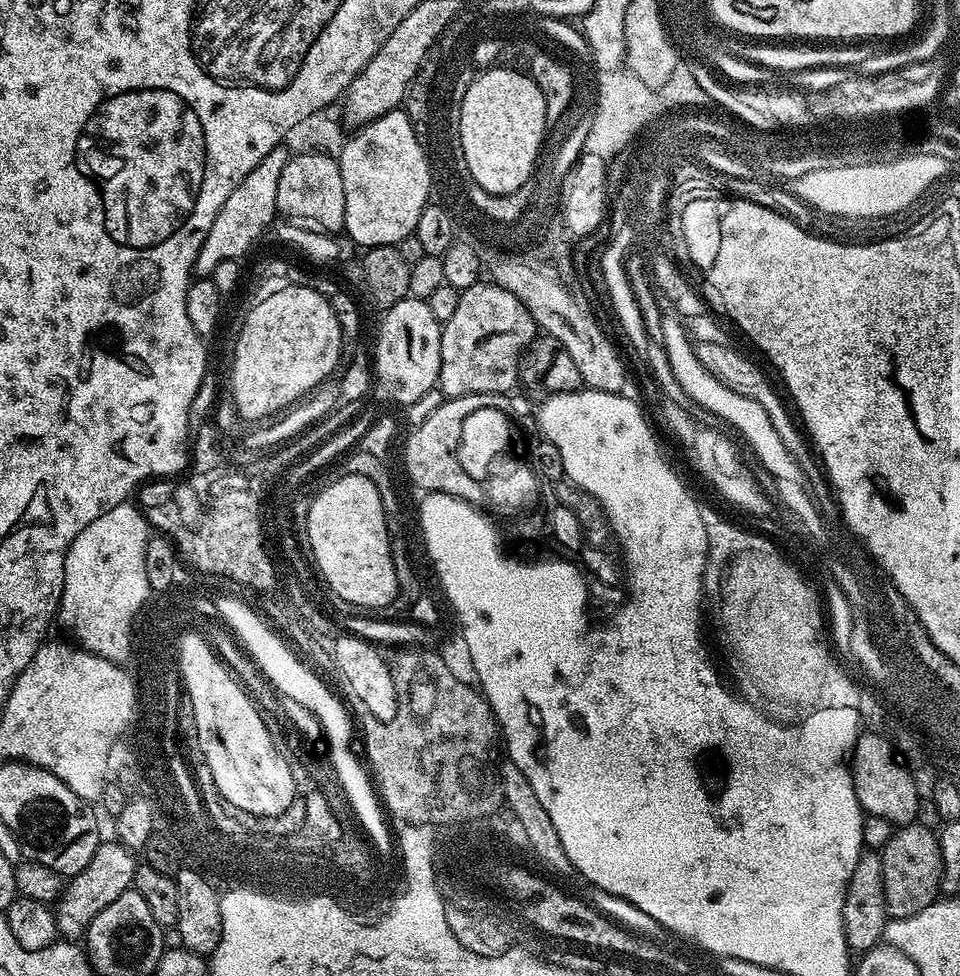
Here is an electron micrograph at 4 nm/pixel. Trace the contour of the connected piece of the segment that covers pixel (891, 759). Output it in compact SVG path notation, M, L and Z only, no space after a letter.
M868 731L860 735L856 739L856 747L852 750L850 767L856 797L867 815L886 818L886 822L894 826L915 821L922 792L916 789L915 778L900 765L900 760L886 737Z

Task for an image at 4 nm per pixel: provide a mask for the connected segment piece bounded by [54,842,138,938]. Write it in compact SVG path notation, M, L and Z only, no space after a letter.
M101 842L94 850L94 858L90 858L90 862L86 862L86 866L77 876L73 876L67 881L64 895L60 897L54 908L56 926L61 937L83 937L94 917L102 910L106 910L106 906L110 906L110 902L114 902L114 898L118 898L118 894L132 888L132 879L138 863L137 857L132 857L135 856L133 849L127 848L125 844L111 843Z

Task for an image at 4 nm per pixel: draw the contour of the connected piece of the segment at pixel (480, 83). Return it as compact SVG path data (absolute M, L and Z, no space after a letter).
M492 72L485 76L479 73L466 90L466 98L462 102L462 118L460 119L460 137L462 138L462 154L474 182L482 186L492 196L509 195L517 191L523 183L528 182L542 156L545 143L547 122L547 106L543 92L535 81L516 76L511 72Z

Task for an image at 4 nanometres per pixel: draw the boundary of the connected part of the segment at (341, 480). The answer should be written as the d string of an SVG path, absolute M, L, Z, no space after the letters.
M340 474L333 484L328 484L319 489L316 492L312 505L309 508L308 514L308 536L309 546L312 551L312 558L316 560L316 568L327 572L328 580L330 581L330 587L336 588L339 592L339 597L344 598L348 603L354 603L361 610L367 610L367 608L380 608L380 610L387 609L389 604L397 603L398 600L398 587L396 583L394 562L391 558L391 546L393 541L390 539L387 528L387 520L384 517L386 511L386 500L379 496L378 490L375 488L374 483L370 478L366 476L352 476Z

